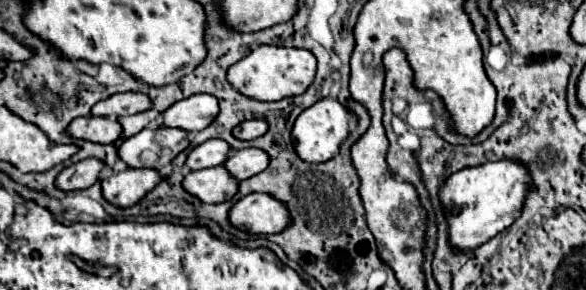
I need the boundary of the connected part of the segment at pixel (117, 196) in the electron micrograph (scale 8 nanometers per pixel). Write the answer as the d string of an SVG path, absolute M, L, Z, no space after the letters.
M127 168L117 174L105 176L103 182L103 196L115 206L133 206L137 204L147 192L151 192L165 176L153 168Z

